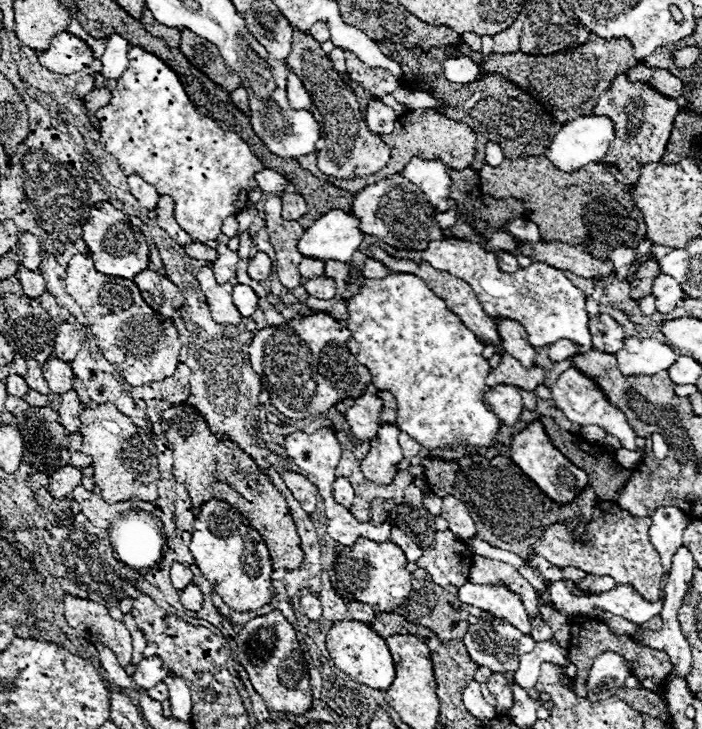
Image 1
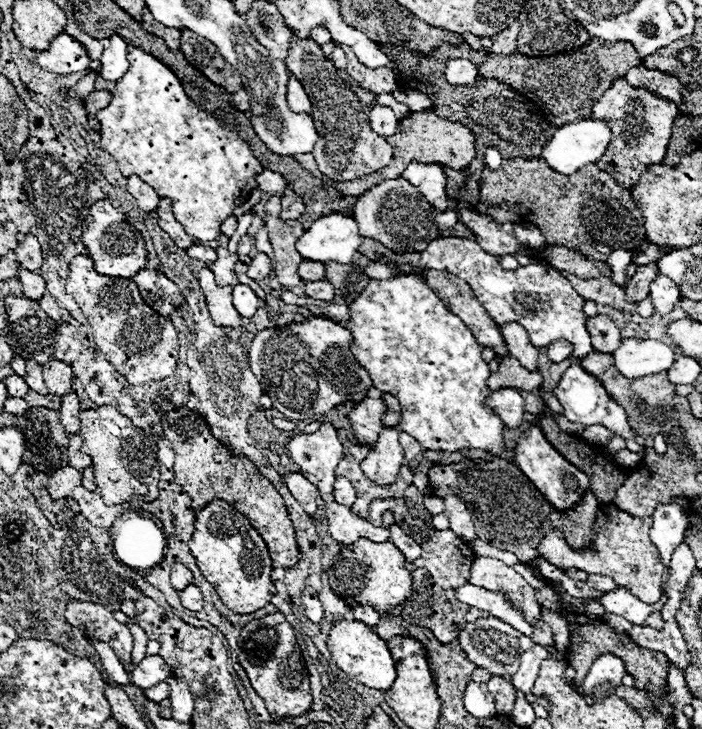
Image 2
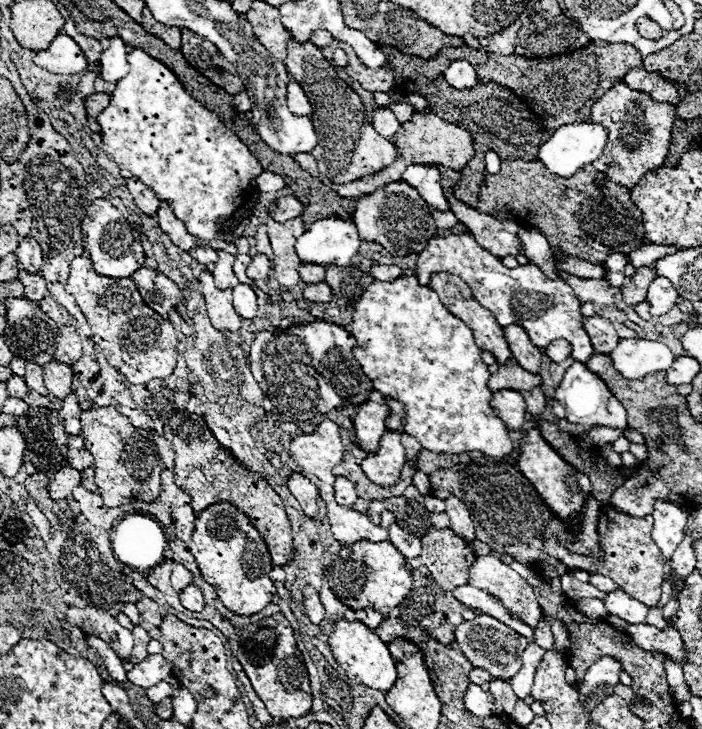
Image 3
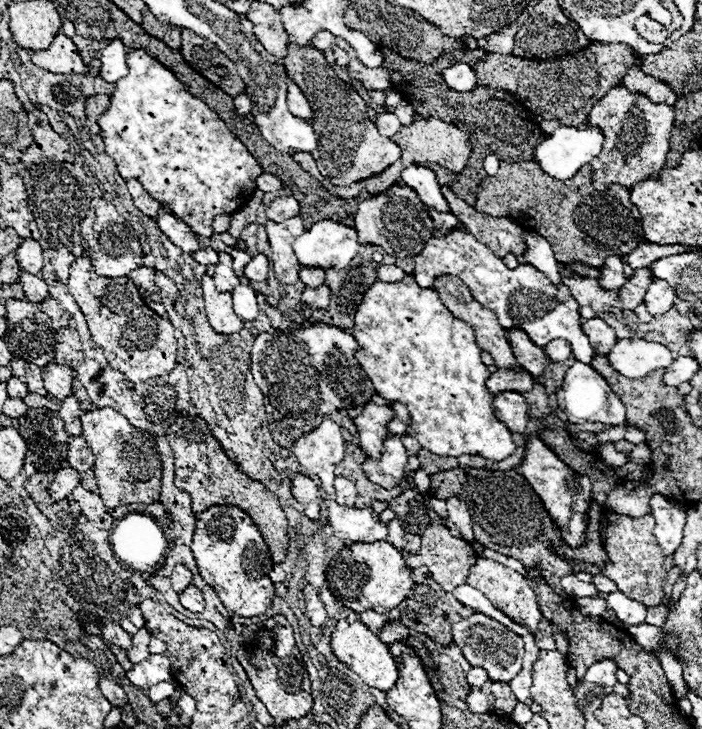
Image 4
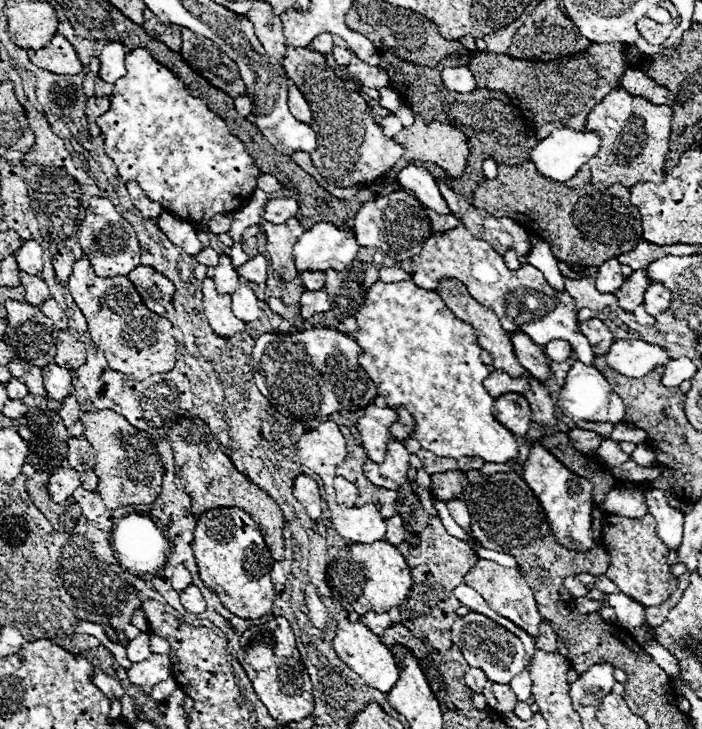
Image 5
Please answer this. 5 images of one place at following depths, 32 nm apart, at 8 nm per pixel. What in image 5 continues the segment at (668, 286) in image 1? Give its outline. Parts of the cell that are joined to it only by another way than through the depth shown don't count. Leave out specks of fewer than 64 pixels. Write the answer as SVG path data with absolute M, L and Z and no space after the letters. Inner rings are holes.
M652 284L646 292L644 292L644 308L650 316L658 316L662 312L668 310L670 306L670 292L662 286L662 284Z

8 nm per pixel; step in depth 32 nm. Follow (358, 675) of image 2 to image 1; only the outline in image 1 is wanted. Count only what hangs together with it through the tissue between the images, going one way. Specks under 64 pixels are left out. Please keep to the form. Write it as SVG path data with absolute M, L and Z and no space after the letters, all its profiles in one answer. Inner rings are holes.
M358 620L334 622L334 626L330 628L330 632L326 636L326 646L328 646L328 652L334 660L334 664L342 672L346 672L352 680L356 680L368 688L388 690L396 678L394 660L392 660L392 654L384 642L384 638L380 638L370 626L366 626Z

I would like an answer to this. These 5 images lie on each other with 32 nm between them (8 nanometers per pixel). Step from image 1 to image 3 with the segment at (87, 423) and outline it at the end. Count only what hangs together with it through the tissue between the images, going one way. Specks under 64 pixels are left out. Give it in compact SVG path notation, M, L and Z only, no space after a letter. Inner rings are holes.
M112 406L84 410L80 422L84 444L94 456L96 486L104 504L116 508L132 502L154 502L160 494L160 460L156 458L152 436L146 430L134 428L130 420Z

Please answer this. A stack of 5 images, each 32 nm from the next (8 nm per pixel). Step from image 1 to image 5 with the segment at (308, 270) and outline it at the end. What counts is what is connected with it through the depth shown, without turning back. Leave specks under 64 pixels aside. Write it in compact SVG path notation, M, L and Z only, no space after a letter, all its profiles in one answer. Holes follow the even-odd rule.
M306 272L306 274L300 274L300 280L304 288L310 292L318 292L324 288L324 272Z

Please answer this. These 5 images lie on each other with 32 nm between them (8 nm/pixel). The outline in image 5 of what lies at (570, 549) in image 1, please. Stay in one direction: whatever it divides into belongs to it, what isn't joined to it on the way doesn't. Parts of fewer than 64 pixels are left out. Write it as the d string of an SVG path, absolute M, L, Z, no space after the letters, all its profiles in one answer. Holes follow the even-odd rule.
M650 514L642 518L604 516L602 542L604 548L616 556L616 558L612 556L606 576L616 582L620 592L634 596L644 606L656 606L664 602L678 588L678 578L670 576L670 566L668 566L670 552L666 544L656 536L654 516Z

